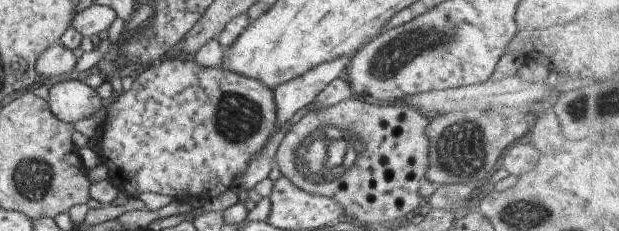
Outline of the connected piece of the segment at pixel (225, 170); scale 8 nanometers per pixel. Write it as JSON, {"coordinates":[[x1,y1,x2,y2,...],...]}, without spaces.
{"coordinates":[[173,55,165,56,143,70,137,71,134,76,130,89,126,93,123,92,103,112,105,116,109,116,109,123,97,135,98,140,101,142,101,149,103,149,99,160,107,167,109,179,117,189,124,191,130,197,135,197,138,193,147,191,169,195,179,201,188,201,192,195,200,195,206,200,215,197,231,187,231,182,235,175,245,169,251,155,260,151,274,131,273,91,268,90,254,79,244,78,219,67,203,68,193,62,193,57,183,59,183,57]]}

